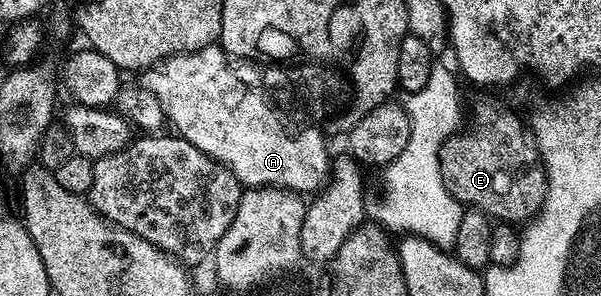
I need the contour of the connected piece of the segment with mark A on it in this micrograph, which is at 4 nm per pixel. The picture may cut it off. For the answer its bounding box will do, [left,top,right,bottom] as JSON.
[141,45,333,193]

